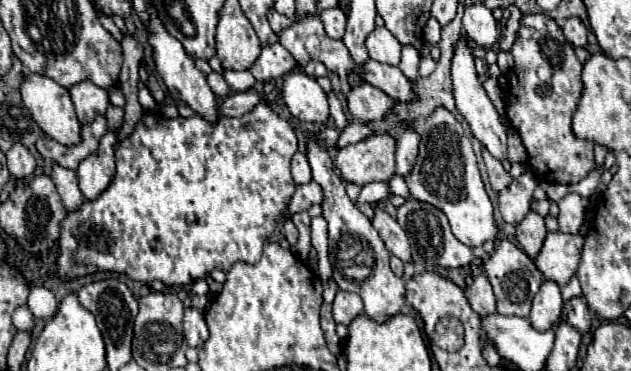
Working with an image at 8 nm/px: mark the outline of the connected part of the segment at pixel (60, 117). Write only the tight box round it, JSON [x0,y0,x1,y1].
[19,74,81,144]

